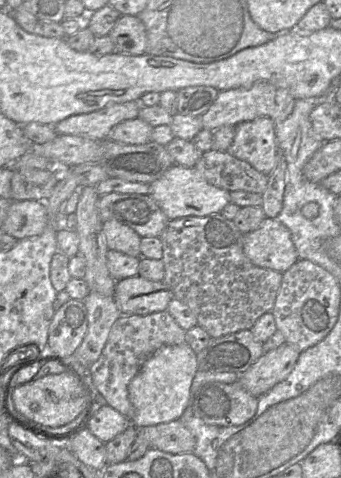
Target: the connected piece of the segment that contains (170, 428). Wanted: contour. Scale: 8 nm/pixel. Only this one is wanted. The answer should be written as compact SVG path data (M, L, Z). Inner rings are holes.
M180 420L138 428L137 435L143 435L150 448L171 454L193 452L196 446L195 437Z

